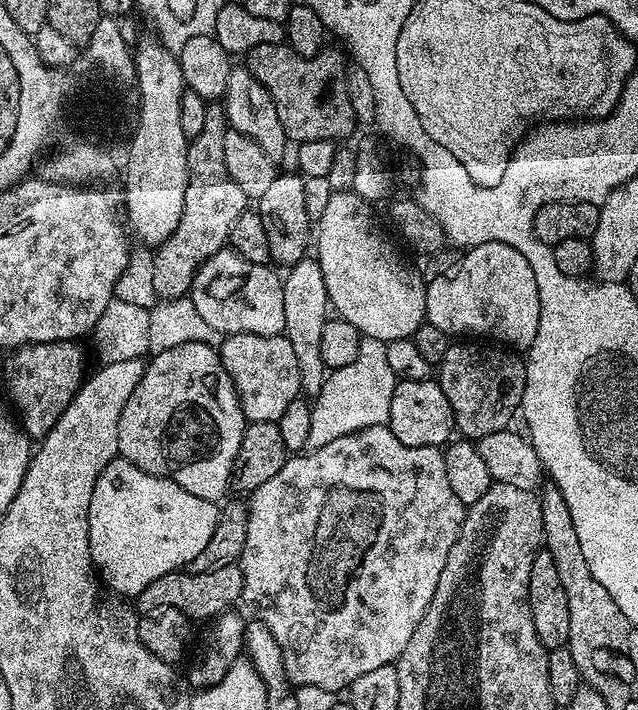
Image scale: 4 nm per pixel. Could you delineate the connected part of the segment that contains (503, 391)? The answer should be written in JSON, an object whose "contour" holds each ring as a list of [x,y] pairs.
{"contour":[[[464,342],[449,343],[445,356],[438,365],[438,382],[442,386],[442,394],[446,394],[446,402],[450,402],[454,428],[461,437],[473,442],[481,440],[486,434],[505,431],[512,420],[512,415],[517,415],[520,403],[524,397],[524,373],[525,361],[520,360],[515,351],[505,350],[500,346],[487,348],[484,342],[468,342],[472,344],[460,344]]]}

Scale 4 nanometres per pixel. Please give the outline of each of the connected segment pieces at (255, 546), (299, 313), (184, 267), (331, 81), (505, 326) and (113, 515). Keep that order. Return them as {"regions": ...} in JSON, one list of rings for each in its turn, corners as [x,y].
{"regions":[[[[383,424],[363,428],[349,436],[334,438],[334,442],[326,442],[326,446],[305,451],[303,454],[289,455],[282,470],[278,470],[274,478],[262,482],[262,486],[258,486],[247,497],[246,503],[246,546],[242,546],[242,554],[238,561],[242,570],[243,603],[248,603],[256,611],[255,619],[263,623],[274,636],[274,641],[278,642],[282,662],[285,663],[285,672],[293,685],[320,686],[335,694],[340,694],[343,688],[345,691],[369,670],[395,664],[402,650],[406,650],[410,634],[414,634],[418,622],[422,622],[422,614],[426,614],[426,606],[430,606],[430,598],[434,598],[434,590],[438,590],[438,578],[442,578],[442,568],[446,566],[450,546],[454,546],[462,530],[466,511],[466,505],[460,501],[458,494],[450,490],[443,451],[439,447],[406,446],[398,442],[398,438],[394,438],[391,430]]],[[[305,257],[289,267],[288,276],[284,276],[283,306],[285,307],[286,326],[284,335],[297,355],[301,391],[310,398],[321,392],[327,368],[321,358],[322,329],[330,318],[330,305],[326,294],[326,282],[318,260]]],[[[220,102],[209,103],[202,134],[191,137],[188,145],[188,181],[186,202],[182,202],[182,218],[178,218],[178,230],[158,245],[154,252],[154,290],[160,300],[178,300],[187,297],[192,290],[194,274],[214,254],[228,244],[234,222],[249,207],[250,198],[230,178],[226,170],[226,146],[224,139],[230,131],[228,116]]],[[[287,43],[254,46],[254,50],[247,52],[247,70],[274,98],[274,110],[278,110],[282,130],[286,130],[289,141],[297,145],[323,139],[344,142],[358,128],[352,99],[346,94],[348,68],[344,64],[345,53],[341,52],[325,50],[316,56],[303,56]]],[[[482,242],[467,249],[452,271],[427,281],[424,315],[427,323],[453,337],[463,337],[460,336],[463,332],[469,332],[472,338],[493,336],[496,339],[493,341],[501,345],[527,350],[540,325],[534,270],[530,270],[530,262],[514,246],[506,246],[506,242]]],[[[117,458],[108,463],[106,470],[102,470],[102,474],[98,474],[98,482],[94,482],[94,494],[90,494],[90,518],[88,521],[90,522],[92,565],[95,566],[105,588],[112,589],[121,598],[135,598],[140,596],[142,590],[146,590],[146,586],[150,586],[150,582],[154,582],[156,578],[162,578],[171,572],[187,569],[188,563],[196,558],[198,554],[202,554],[202,550],[206,550],[206,542],[210,542],[210,534],[214,534],[214,526],[219,517],[220,508],[213,501],[198,498],[195,494],[190,494],[190,490],[182,490],[182,486],[178,486],[172,480],[155,476],[138,466],[134,466],[128,460]]]]}

